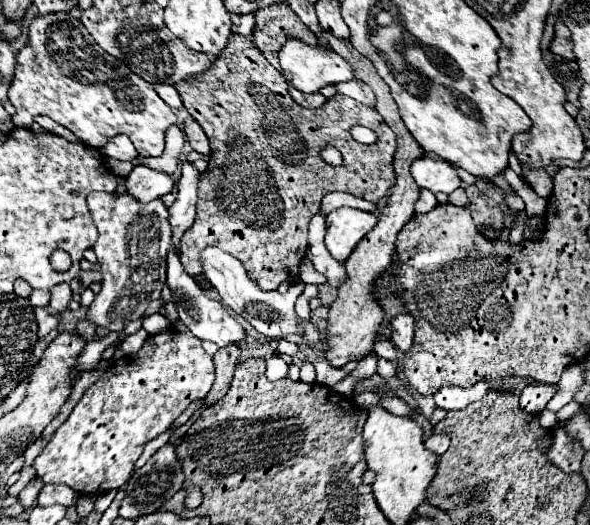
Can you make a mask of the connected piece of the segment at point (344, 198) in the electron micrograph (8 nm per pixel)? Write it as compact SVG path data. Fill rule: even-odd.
M331 192L323 197L320 214L326 216L342 206L357 208L357 210L363 210L366 212L374 212L377 209L376 205L372 202L361 200L361 198L352 196L351 194L344 192Z

